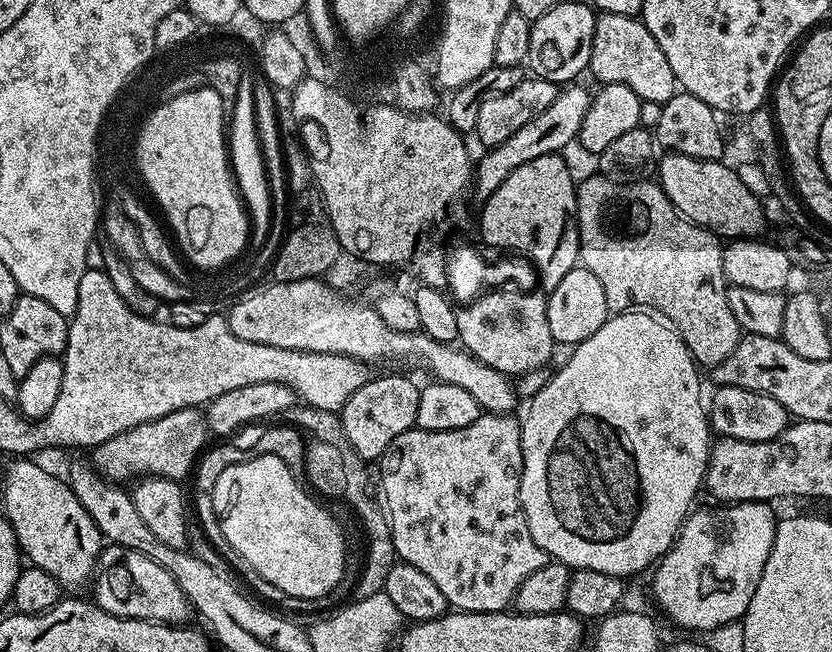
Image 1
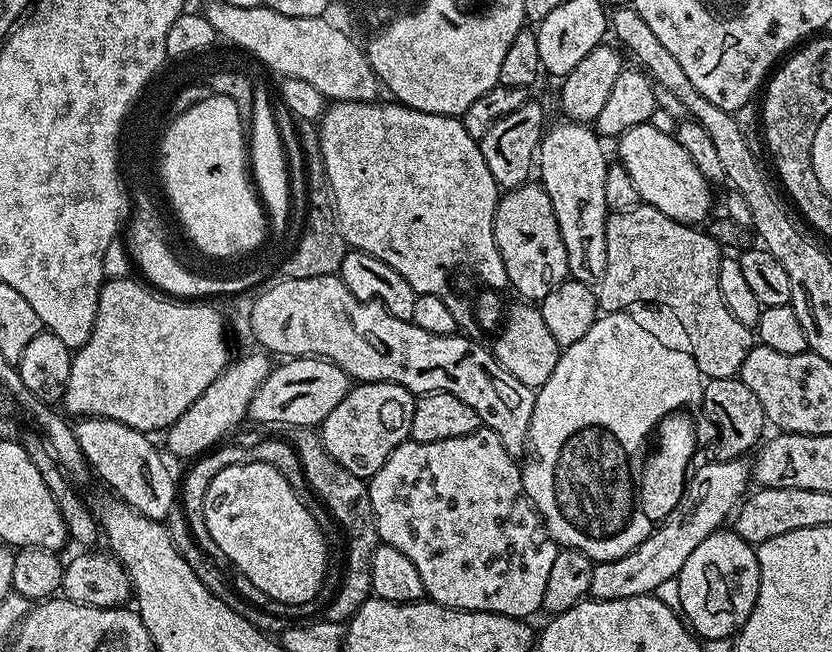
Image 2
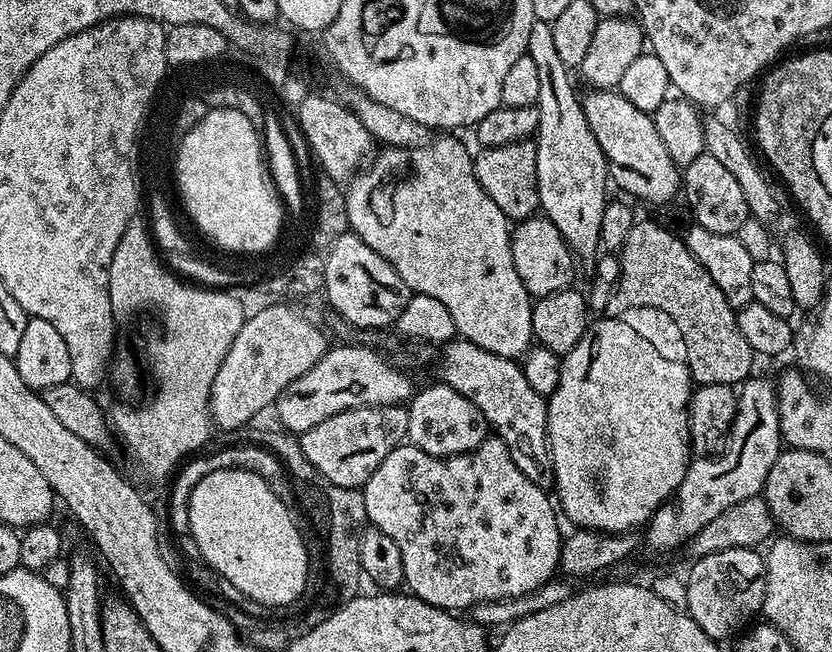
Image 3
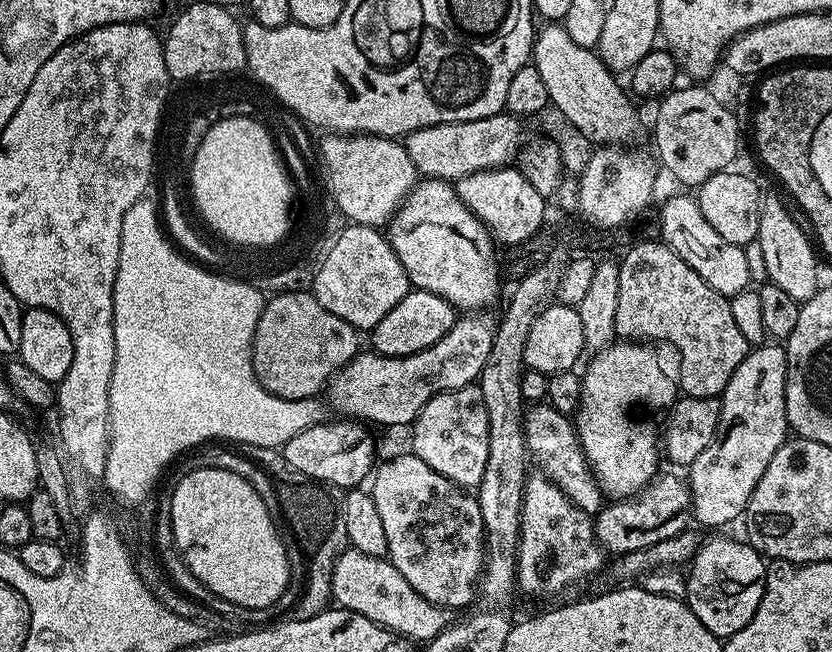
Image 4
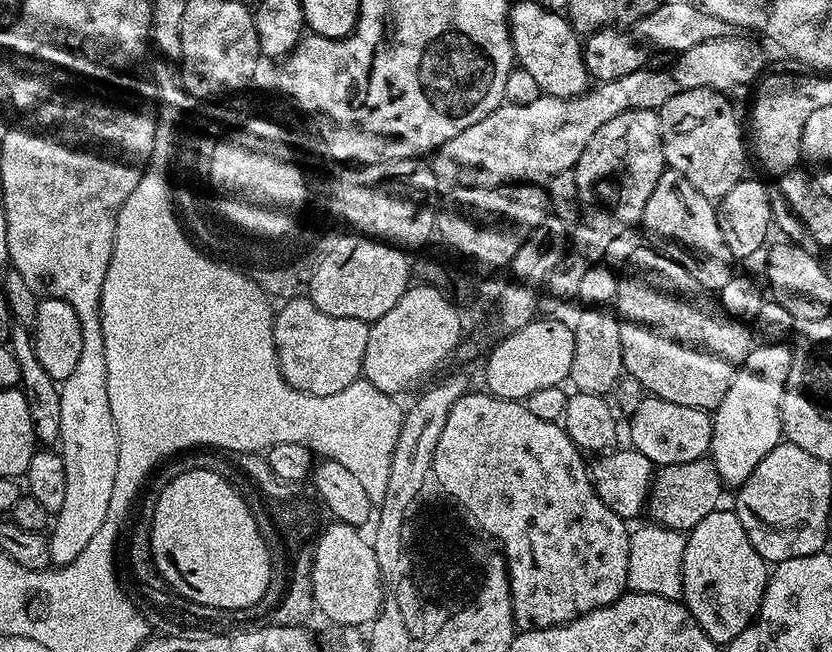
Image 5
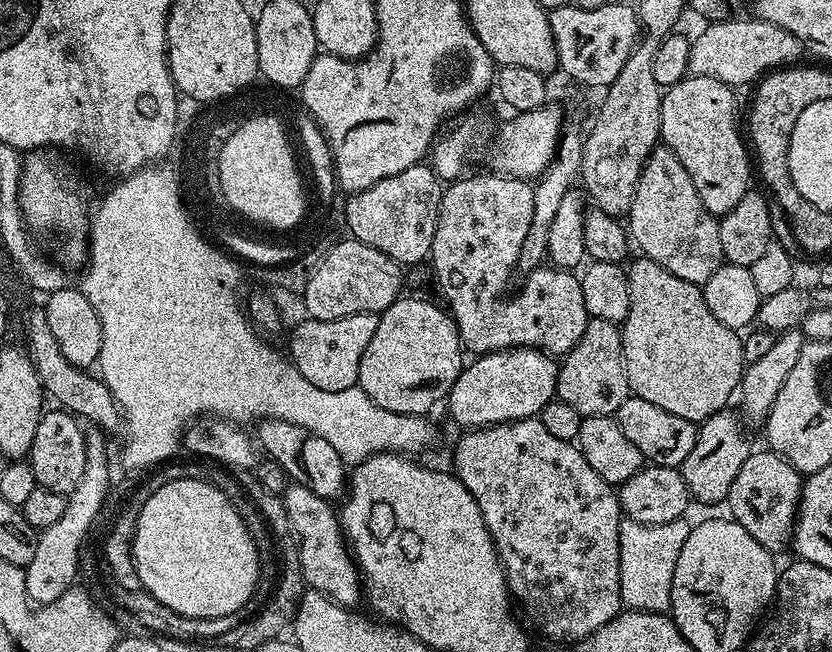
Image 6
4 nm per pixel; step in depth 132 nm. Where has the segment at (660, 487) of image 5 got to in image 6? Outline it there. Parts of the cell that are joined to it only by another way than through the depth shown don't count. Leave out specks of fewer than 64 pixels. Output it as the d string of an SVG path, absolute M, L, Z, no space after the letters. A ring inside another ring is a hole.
M732 410L716 412L709 420L699 425L694 450L686 454L684 463L679 467L693 501L701 500L704 504L716 504L719 500L720 503L727 501L730 485L734 483L738 470L742 470L742 462L746 462L750 455L748 436L743 428L745 425L737 413L736 416Z

